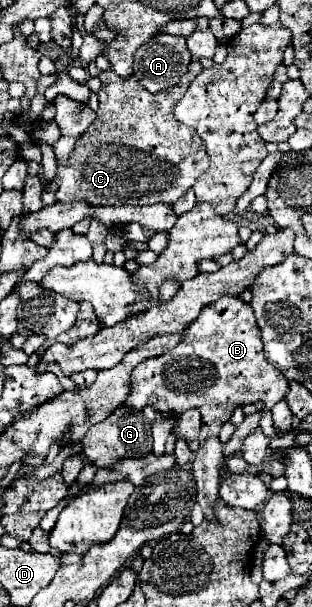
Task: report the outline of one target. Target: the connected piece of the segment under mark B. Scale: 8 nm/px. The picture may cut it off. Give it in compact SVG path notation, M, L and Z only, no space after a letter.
M226 294L214 304L208 304L206 308L202 308L200 316L194 322L190 322L188 328L184 328L182 340L178 342L176 348L166 352L166 356L154 356L150 360L144 360L142 364L138 364L138 368L134 368L132 378L130 378L130 396L124 400L124 404L128 408L138 408L138 410L142 410L144 406L152 406L156 412L162 412L166 416L176 416L190 408L200 410L202 414L202 430L198 436L200 448L192 462L194 464L192 474L196 480L196 502L204 508L204 518L214 520L214 514L210 508L214 506L218 498L218 488L220 488L222 474L224 474L222 444L218 440L218 432L222 424L230 420L232 412L238 406L254 404L258 400L266 404L266 410L272 410L272 406L286 396L286 388L290 388L288 380L278 368L274 368L266 360L262 352L262 338L260 338L260 328L254 318L254 310L240 296Z

